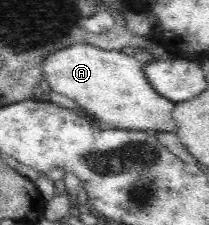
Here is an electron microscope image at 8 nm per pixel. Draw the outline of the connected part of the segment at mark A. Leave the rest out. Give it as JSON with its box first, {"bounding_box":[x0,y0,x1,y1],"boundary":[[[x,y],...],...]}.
{"bounding_box":[41,43,176,132],"boundary":[[[73,43],[46,54],[41,61],[41,71],[51,91],[75,101],[93,118],[105,120],[119,129],[145,132],[175,130],[173,110],[176,103],[155,92],[143,73],[141,62],[133,55],[122,51],[106,51],[89,43]]]}

